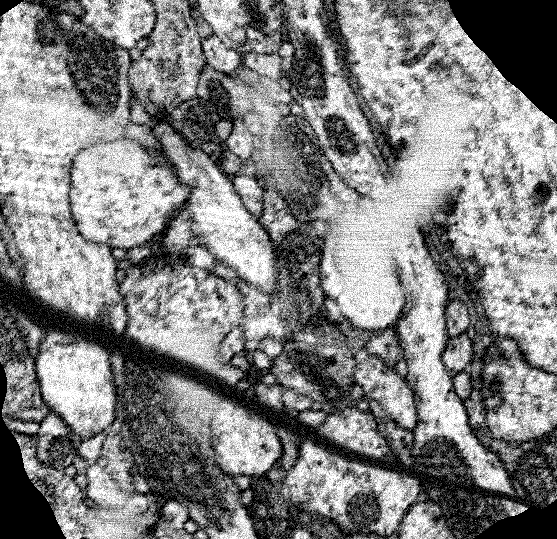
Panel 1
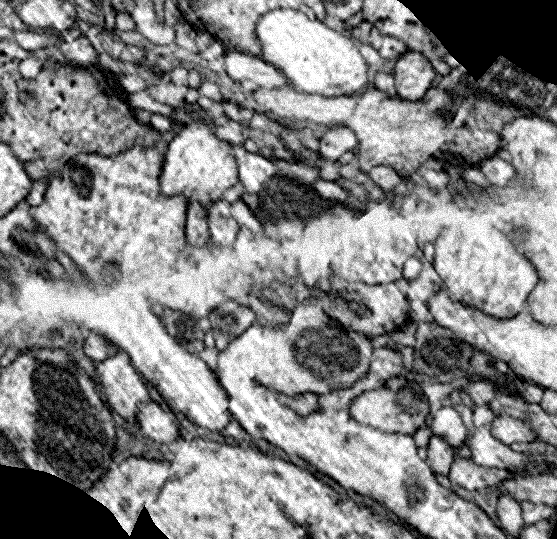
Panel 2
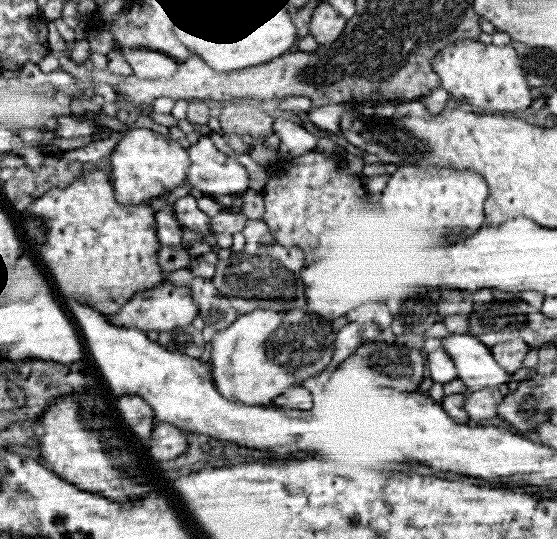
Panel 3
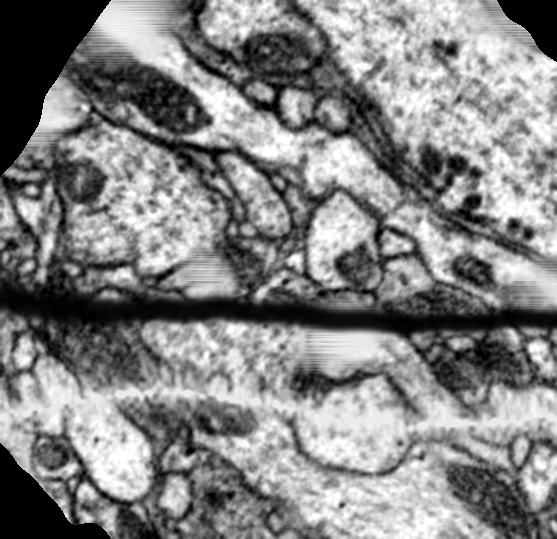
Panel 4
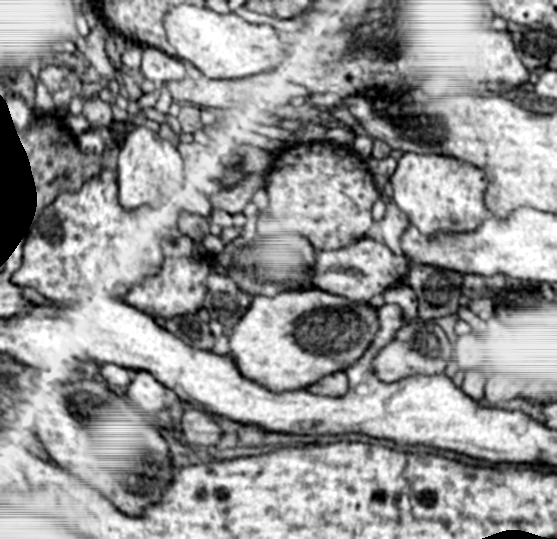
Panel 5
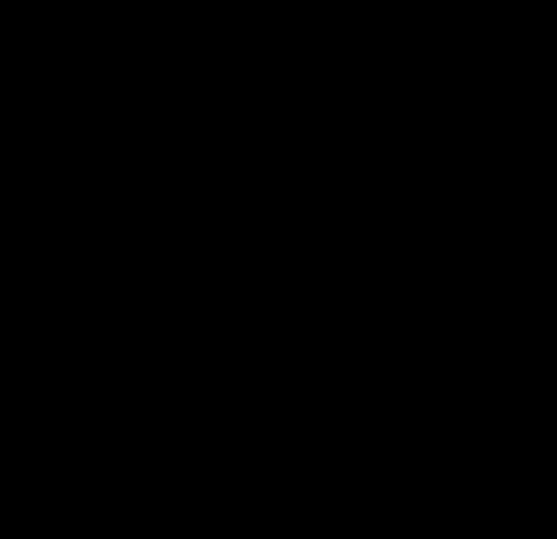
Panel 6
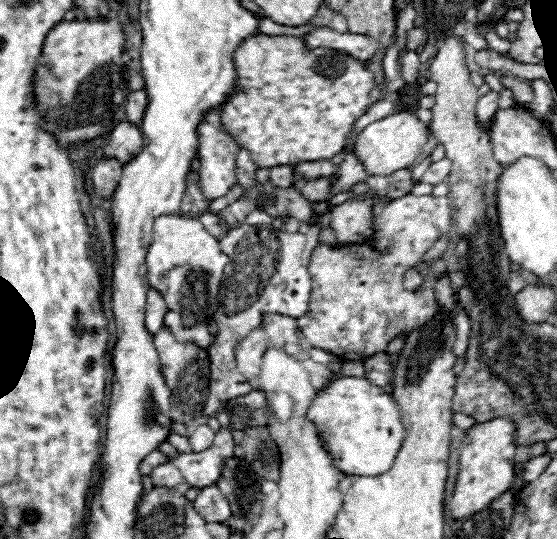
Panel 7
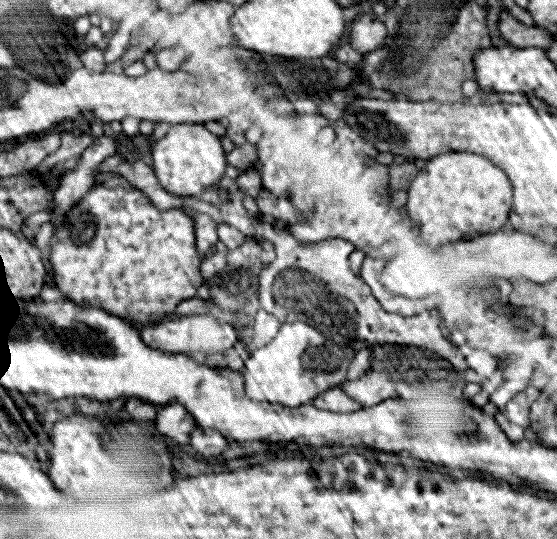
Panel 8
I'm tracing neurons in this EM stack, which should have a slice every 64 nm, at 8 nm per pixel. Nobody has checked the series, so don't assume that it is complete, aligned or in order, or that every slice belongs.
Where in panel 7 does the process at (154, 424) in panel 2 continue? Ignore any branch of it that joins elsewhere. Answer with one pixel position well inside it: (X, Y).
(105, 178)

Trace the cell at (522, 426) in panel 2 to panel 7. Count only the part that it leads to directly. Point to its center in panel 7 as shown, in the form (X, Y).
(211, 506)

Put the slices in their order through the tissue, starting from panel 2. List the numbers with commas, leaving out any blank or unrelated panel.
2, 5, 3, 7, 8, 4, 1

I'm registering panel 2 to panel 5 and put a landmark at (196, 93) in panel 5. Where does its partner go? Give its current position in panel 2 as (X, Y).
(278, 103)

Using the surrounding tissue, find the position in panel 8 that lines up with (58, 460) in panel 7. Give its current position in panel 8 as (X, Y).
(501, 524)

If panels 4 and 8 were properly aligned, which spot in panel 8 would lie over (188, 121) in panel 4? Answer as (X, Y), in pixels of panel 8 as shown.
(104, 341)

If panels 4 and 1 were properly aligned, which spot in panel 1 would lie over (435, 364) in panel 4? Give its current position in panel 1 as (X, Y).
(203, 145)

